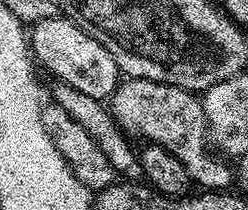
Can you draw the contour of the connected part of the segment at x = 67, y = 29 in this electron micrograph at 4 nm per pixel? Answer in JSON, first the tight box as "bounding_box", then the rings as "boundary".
{"bounding_box":[29,16,121,101],"boundary":[[[65,16],[34,22],[29,29],[29,49],[34,60],[40,66],[43,64],[56,77],[56,82],[81,91],[81,95],[103,101],[119,88],[121,74],[113,55],[109,55],[109,51],[105,51],[97,39],[93,39]]]}

